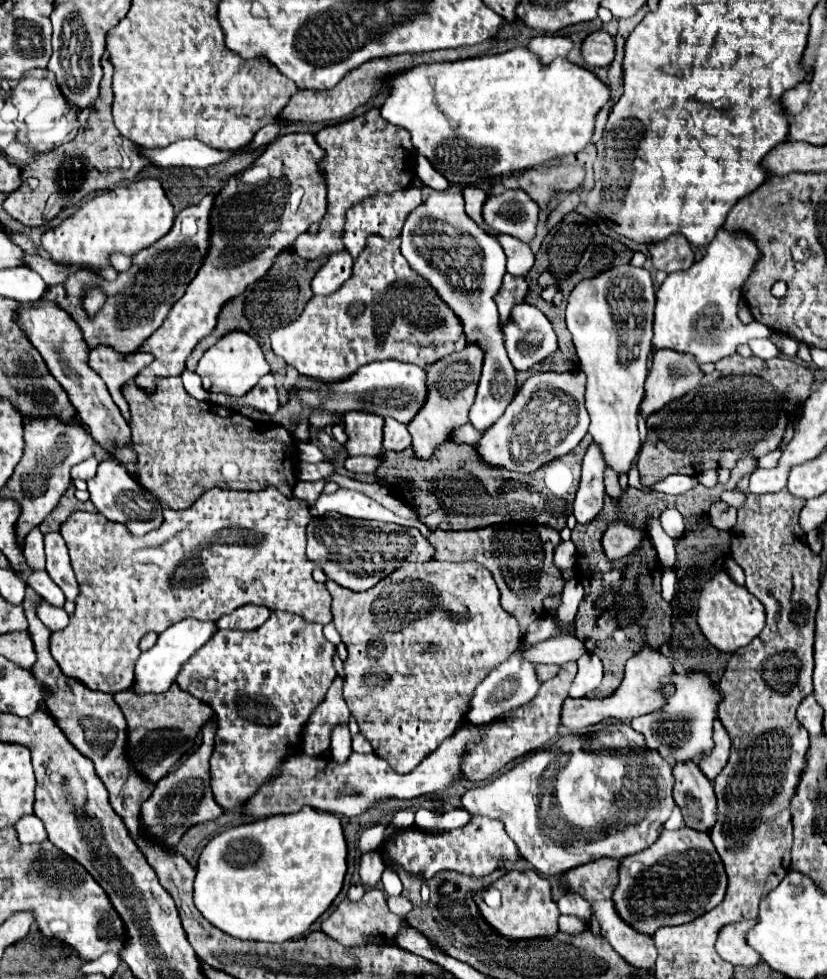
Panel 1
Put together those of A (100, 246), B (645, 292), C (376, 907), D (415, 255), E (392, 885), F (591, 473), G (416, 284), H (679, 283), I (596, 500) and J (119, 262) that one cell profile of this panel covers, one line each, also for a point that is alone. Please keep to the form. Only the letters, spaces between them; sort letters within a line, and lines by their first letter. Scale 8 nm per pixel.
A
B
C
D
E
F I
G
H
J

